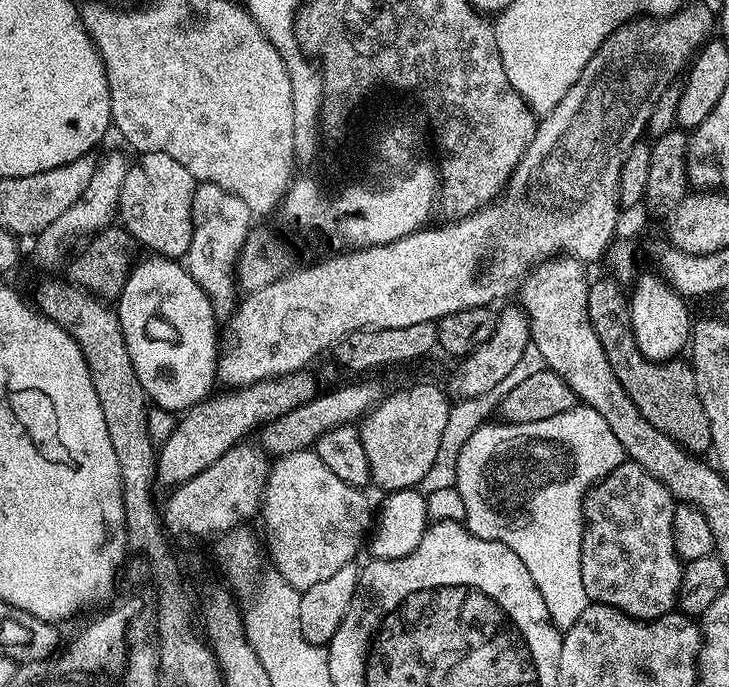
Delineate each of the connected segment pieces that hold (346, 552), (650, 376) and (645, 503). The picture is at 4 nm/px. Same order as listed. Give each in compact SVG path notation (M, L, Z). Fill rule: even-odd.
M305 450L302 452L291 452L285 456L279 457L271 465L268 472L268 485L264 487L264 499L262 501L262 517L264 516L264 528L268 531L268 544L266 540L266 548L272 551L272 564L276 567L275 575L279 579L286 581L290 586L294 586L301 593L310 586L316 585L317 582L323 582L325 578L331 578L337 570L342 570L342 566L353 563L360 552L360 547L365 547L366 537L369 535L370 529L374 524L374 504L364 497L366 494L364 488L355 488L350 486L350 482L344 482L342 478L338 478L338 474L334 474L330 470L330 466L326 466L326 462L322 462L322 458L318 458L315 450Z
M615 278L608 280L593 279L588 286L588 313L592 329L598 334L598 342L602 342L602 350L606 358L650 426L654 426L676 441L681 448L691 454L704 454L712 446L710 422L706 418L706 410L696 393L696 383L692 373L692 365L687 359L651 360L638 350L638 342L632 329L630 300L622 289L621 281Z
M625 462L599 484L594 484L584 499L582 534L582 586L593 604L605 604L634 617L635 620L659 620L677 607L684 564L676 552L672 527L677 501L645 468Z

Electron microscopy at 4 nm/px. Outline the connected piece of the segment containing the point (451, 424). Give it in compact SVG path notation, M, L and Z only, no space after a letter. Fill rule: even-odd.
M529 341L525 353L523 353L521 359L517 361L517 365L515 365L497 385L486 390L483 394L478 394L475 398L455 401L448 410L446 427L442 430L441 445L438 446L437 457L434 458L434 463L430 466L429 473L426 474L425 478L423 478L420 483L419 489L424 492L425 495L428 495L432 492L455 486L457 480L458 456L460 456L462 447L464 447L469 440L470 435L474 434L474 430L480 428L481 424L491 419L495 413L499 411L501 401L506 398L506 395L510 394L511 390L515 389L519 383L523 383L525 379L529 379L531 375L535 375L535 373L545 369L545 359L542 353L539 352L538 346L534 346L532 341Z

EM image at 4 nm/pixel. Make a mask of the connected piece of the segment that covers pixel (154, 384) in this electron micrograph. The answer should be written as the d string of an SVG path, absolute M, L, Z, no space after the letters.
M155 254L149 260L133 263L128 273L124 289L118 297L118 311L122 334L126 338L126 350L130 350L130 362L134 362L134 374L142 382L144 395L153 405L165 408L168 412L183 413L202 400L207 400L217 383L216 361L218 359L218 340L216 344L216 323L218 317L210 298L190 278L187 267L172 258Z

